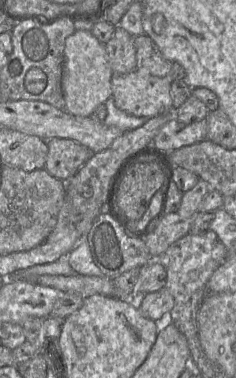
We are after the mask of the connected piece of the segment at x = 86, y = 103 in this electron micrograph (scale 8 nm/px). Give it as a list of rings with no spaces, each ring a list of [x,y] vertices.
[[[76,30],[65,41],[62,91],[66,111],[74,116],[90,117],[94,110],[112,96],[113,70],[105,45],[88,30]]]

